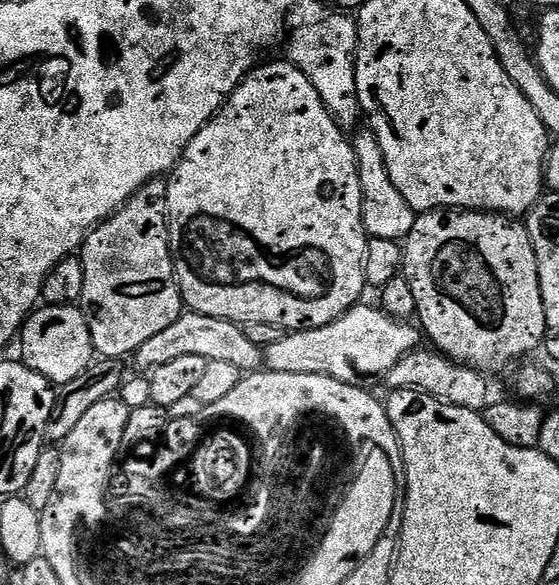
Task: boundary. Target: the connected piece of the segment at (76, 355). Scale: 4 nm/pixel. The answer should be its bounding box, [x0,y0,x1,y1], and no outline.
[19,304,95,387]

